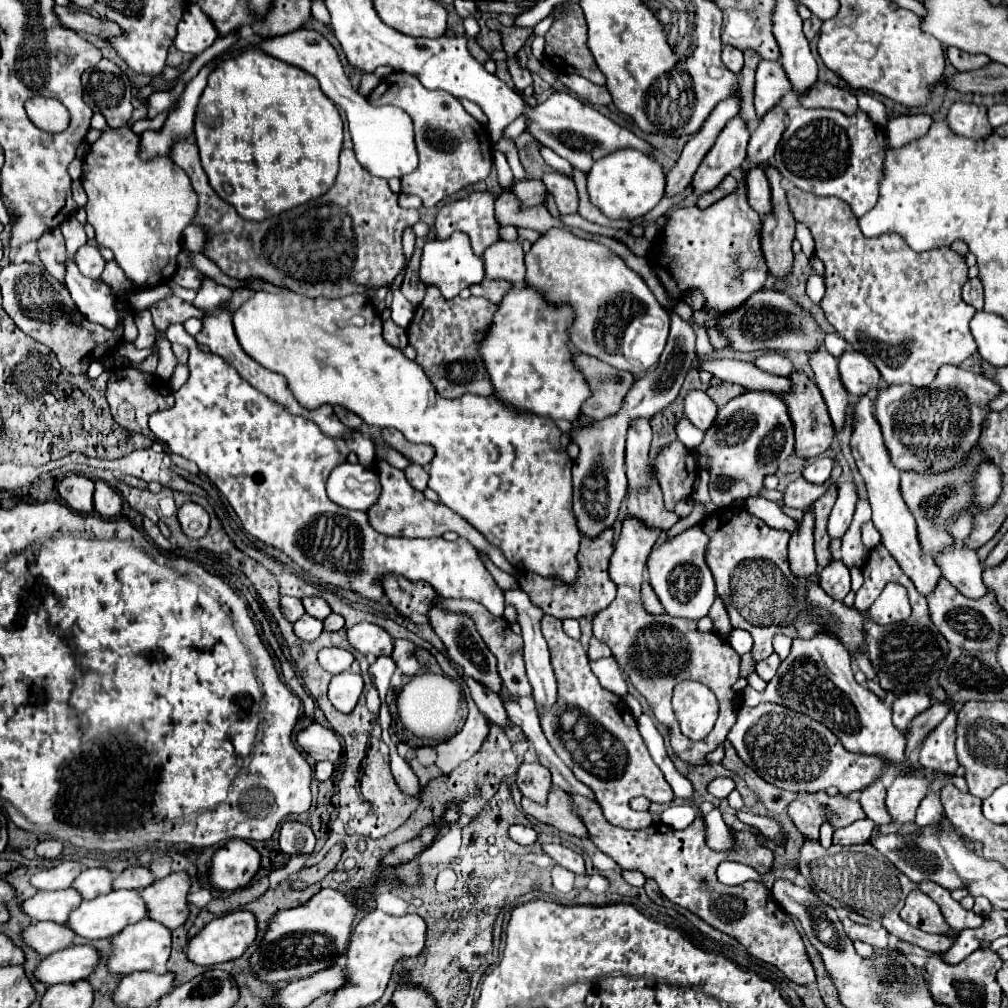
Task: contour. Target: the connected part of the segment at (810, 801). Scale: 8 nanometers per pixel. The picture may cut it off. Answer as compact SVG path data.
M822 791L798 795L788 805L788 813L794 825L800 829L800 833L814 839L818 837L818 829L824 821L830 821L838 829L838 827L848 827L858 819L866 819L858 801L844 795L828 797Z

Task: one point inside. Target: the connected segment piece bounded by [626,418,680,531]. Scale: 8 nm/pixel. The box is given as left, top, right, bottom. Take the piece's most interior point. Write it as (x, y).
(644, 501)

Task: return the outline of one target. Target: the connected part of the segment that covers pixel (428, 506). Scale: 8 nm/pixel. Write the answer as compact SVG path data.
M376 457L376 465L374 465L374 471L380 479L380 485L382 485L382 495L378 497L378 501L366 511L368 515L368 521L370 525L382 533L382 535L392 535L392 537L440 537L442 533L446 531L456 531L460 537L466 537L472 545L482 553L488 555L488 559L500 567L502 571L506 573L516 573L516 569L504 559L502 551L498 547L492 547L492 543L488 543L484 539L484 535L480 535L478 531L470 525L466 520L462 519L460 515L456 515L452 509L444 507L444 505L436 505L432 501L428 501L420 491L414 491L412 485L406 481L406 475L392 467L390 463L382 461Z

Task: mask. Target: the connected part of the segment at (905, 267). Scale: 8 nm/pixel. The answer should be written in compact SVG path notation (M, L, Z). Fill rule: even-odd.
M790 187L788 203L794 219L810 227L816 241L814 253L824 263L826 293L820 307L826 321L842 339L846 339L856 351L864 353L876 365L886 383L910 383L914 387L926 387L936 379L942 365L958 367L964 359L976 353L976 341L970 333L970 321L976 309L964 303L960 295L964 283L968 281L968 267L950 247L916 253L896 233L868 239L862 235L858 219L852 215L848 203L836 197L818 197L800 191L798 187Z

